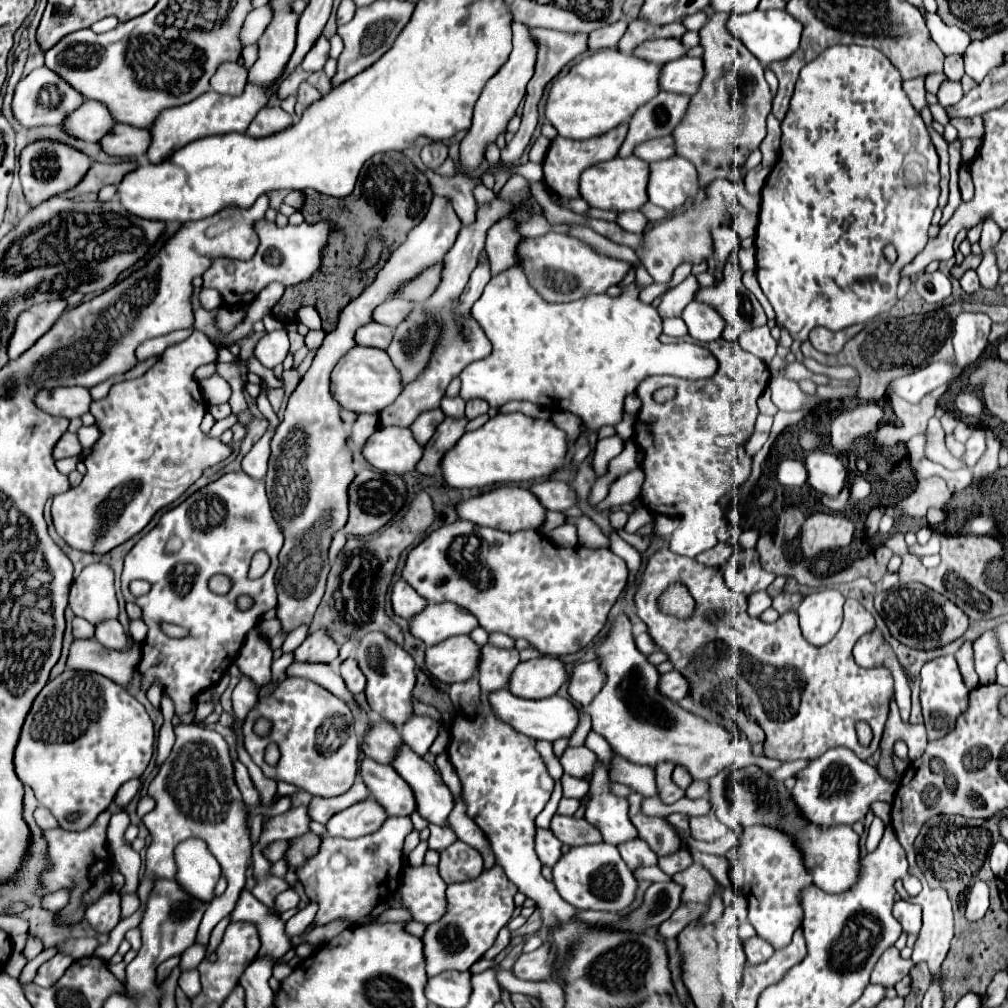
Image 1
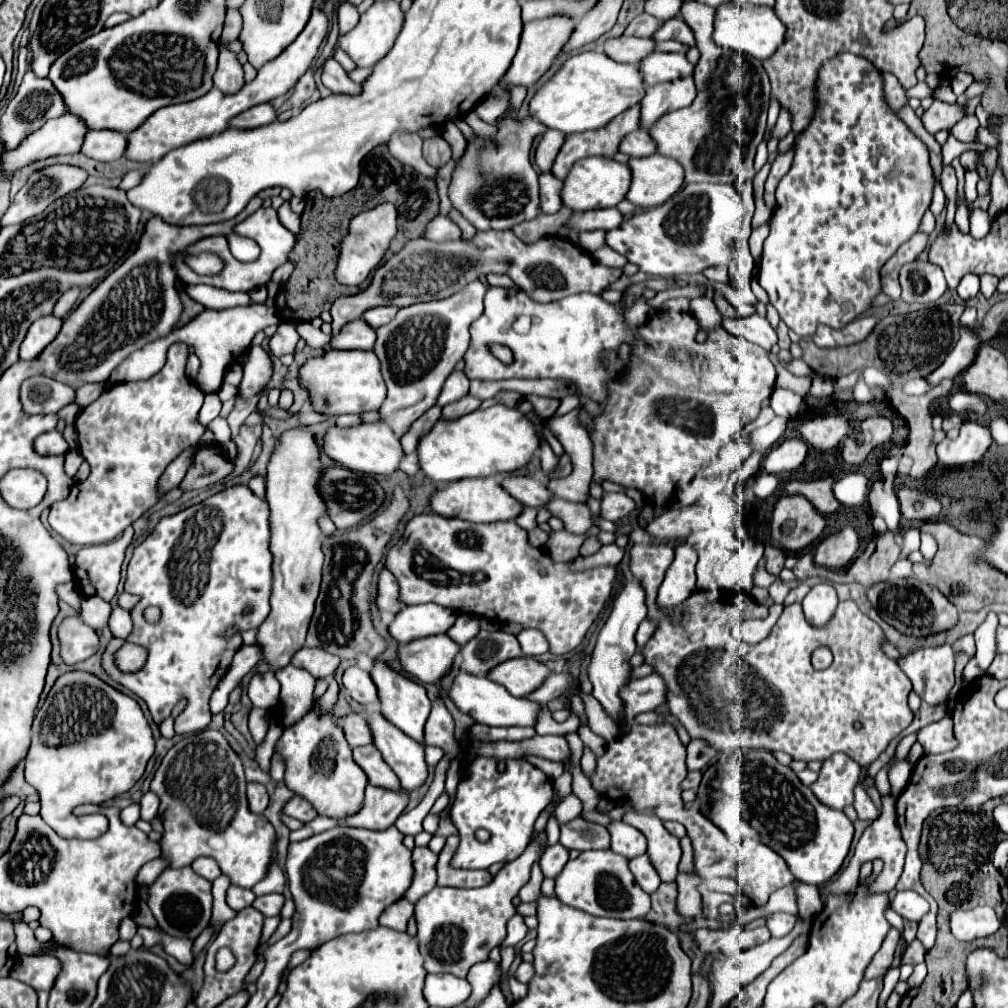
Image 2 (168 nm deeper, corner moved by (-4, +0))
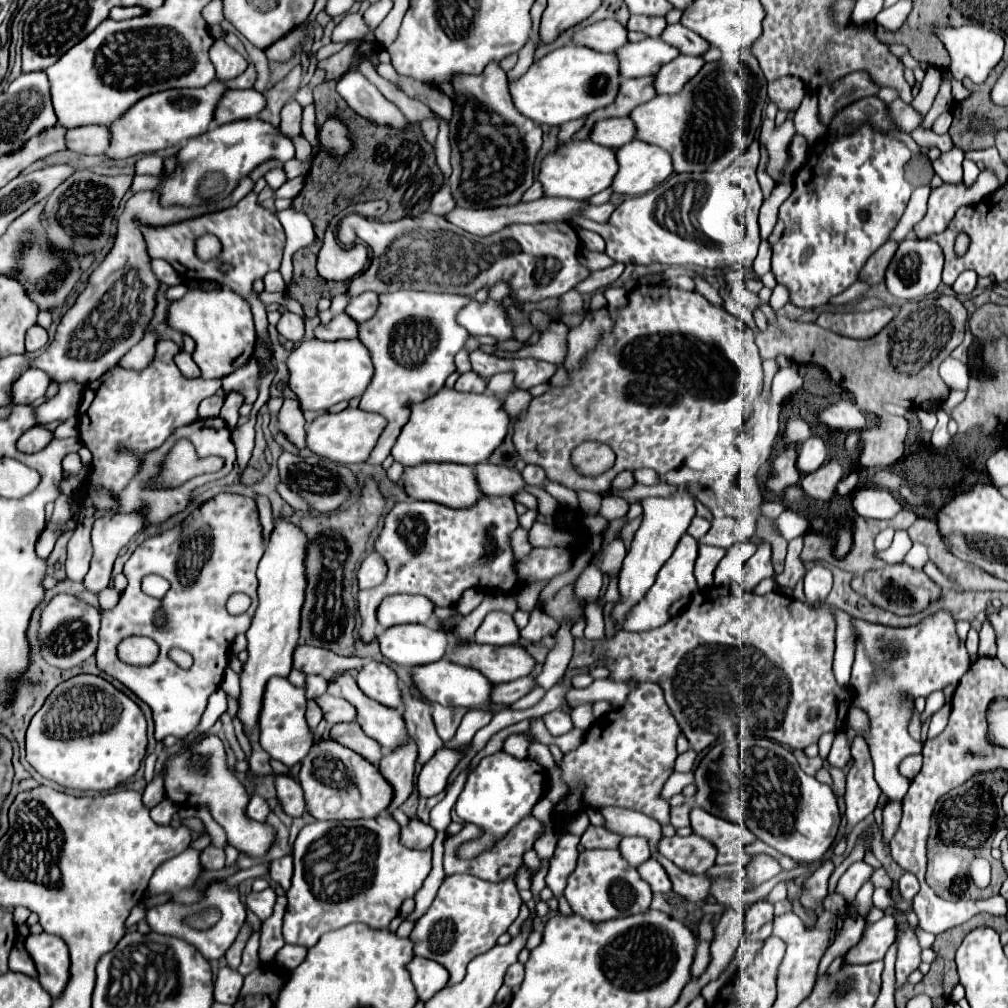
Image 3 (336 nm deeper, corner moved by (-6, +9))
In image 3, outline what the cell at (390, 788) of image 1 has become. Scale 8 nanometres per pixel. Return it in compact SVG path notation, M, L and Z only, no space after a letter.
M349 722L349 724L337 724L331 728L329 736L337 742L341 742L343 746L355 750L357 754L361 754L365 760L369 760L371 764L379 764L379 760L383 758L383 750L381 746L377 746L377 742L373 742L373 738L369 738L361 726L357 726L357 722Z

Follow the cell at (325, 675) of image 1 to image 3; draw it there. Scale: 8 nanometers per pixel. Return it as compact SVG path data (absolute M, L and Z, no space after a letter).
M307 676L307 688L305 688L307 698L317 698L317 696L325 694L327 692L327 684L329 682L325 678L321 678L321 676Z

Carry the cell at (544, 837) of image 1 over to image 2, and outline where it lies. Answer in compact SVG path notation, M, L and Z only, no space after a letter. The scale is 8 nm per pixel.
M557 843L557 845L553 845L553 847L547 847L547 851L545 851L543 857L541 857L543 877L555 879L555 877L563 871L567 859L569 859L569 851L567 851L561 843Z

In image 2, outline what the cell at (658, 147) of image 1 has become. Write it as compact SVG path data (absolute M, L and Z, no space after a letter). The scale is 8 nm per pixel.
M637 129L631 135L627 135L627 139L623 139L623 143L619 145L619 151L629 157L649 157L657 149L655 149L655 143L649 137L649 133L643 129Z

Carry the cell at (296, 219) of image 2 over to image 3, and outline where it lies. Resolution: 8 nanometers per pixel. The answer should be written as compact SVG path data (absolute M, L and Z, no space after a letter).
M299 135L292 139L293 143L295 144L295 157L300 161L306 161L311 154L311 144L308 142L308 140L303 136Z

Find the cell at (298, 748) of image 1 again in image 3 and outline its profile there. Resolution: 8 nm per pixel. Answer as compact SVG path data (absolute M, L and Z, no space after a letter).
M331 738L313 740L309 754L301 762L299 784L307 798L307 812L317 820L373 818L385 812L393 798L393 790L389 782L381 778L377 766Z

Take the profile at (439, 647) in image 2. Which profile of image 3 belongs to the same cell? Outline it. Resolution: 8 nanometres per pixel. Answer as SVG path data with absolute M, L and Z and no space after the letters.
M405 624L381 632L379 644L385 658L411 668L441 660L449 650L449 634L437 624Z

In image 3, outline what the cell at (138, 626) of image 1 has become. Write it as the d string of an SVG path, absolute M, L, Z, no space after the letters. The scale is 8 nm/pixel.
M105 588L101 594L99 594L99 604L103 610L113 610L117 604L119 604L119 594L115 592L115 588Z

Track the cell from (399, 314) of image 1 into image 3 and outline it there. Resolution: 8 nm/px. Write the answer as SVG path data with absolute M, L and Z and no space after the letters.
M365 292L357 298L351 298L345 312L357 322L365 322L365 320L373 318L377 308L379 308L379 296L373 292Z

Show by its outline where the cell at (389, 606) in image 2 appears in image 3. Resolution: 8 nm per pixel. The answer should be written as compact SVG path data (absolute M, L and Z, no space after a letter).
M371 552L371 554L363 560L363 564L361 564L359 572L357 572L359 588L361 588L361 590L375 588L375 586L383 584L385 576L387 576L387 564L385 564L385 560L383 560L377 552Z

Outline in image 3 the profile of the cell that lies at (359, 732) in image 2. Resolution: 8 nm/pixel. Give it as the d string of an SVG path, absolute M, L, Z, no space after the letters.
M323 694L323 696L315 698L315 702L321 706L323 716L329 722L329 726L335 726L335 724L341 724L341 722L355 722L357 720L357 710L345 698Z

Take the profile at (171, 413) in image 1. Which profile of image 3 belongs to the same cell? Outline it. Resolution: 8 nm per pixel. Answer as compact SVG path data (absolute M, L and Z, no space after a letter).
M161 340L157 344L157 356L149 368L133 372L115 366L97 382L87 384L83 392L77 418L79 438L93 454L89 482L109 490L113 498L117 498L141 470L141 454L161 448L177 428L197 422L199 402L221 388L221 380L185 378L173 360L179 352L179 344Z

